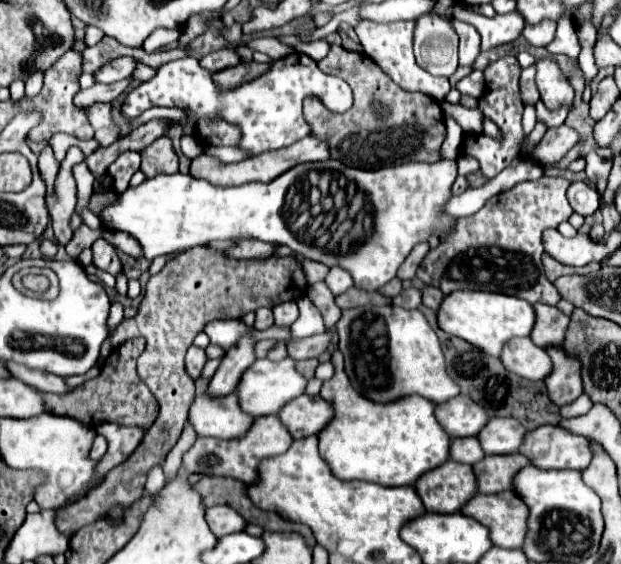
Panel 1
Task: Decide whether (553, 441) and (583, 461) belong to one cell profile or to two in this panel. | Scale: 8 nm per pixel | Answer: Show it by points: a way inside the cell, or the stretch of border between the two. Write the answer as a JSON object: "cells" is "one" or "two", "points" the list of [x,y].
{"cells":"one","points":[[568,451]]}

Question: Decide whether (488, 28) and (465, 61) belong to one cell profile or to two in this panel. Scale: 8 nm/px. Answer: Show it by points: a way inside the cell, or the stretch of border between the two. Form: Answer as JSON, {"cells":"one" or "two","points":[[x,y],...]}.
{"cells":"two","points":[[453,19],[462,20],[463,22],[472,24],[474,27],[476,27],[478,33],[480,33],[481,35],[481,52]]}

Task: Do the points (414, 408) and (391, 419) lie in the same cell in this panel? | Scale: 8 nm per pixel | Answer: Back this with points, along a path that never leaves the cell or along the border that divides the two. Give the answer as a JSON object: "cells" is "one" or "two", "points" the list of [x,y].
{"cells":"one","points":[[401,406]]}

